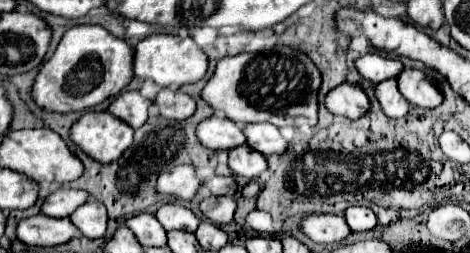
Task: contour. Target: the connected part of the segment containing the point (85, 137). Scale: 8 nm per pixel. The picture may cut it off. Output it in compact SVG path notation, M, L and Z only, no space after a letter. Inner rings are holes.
M84 112L70 128L70 140L86 156L110 164L132 144L134 130L108 112Z

